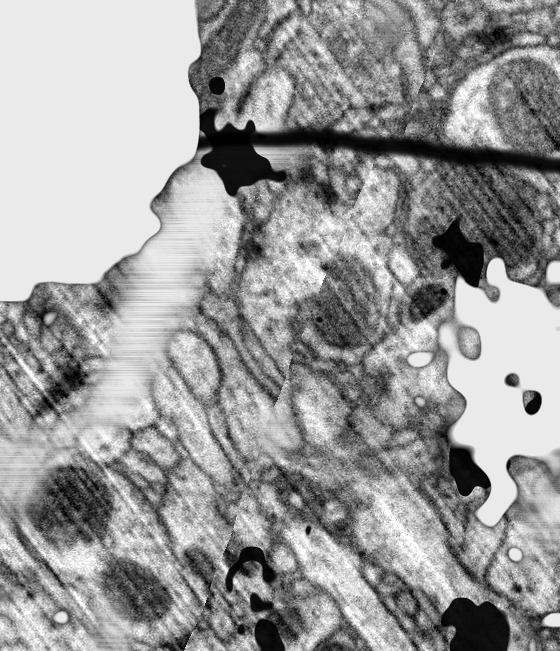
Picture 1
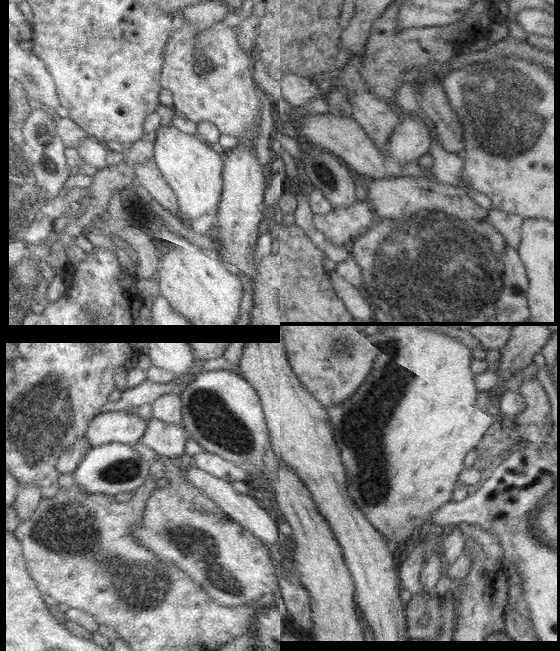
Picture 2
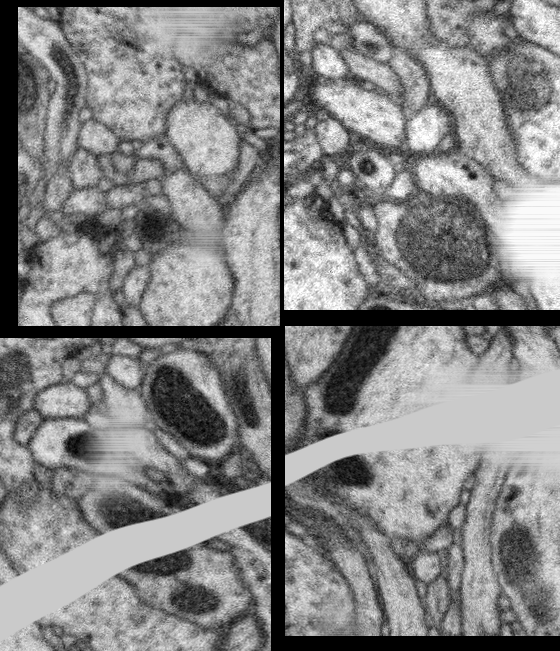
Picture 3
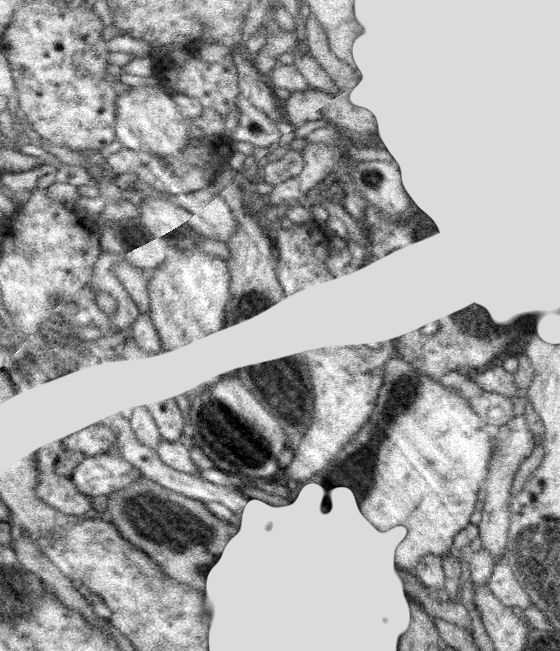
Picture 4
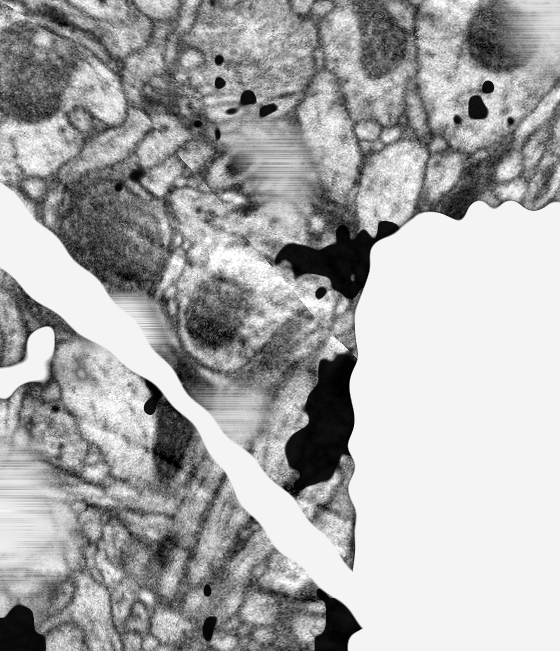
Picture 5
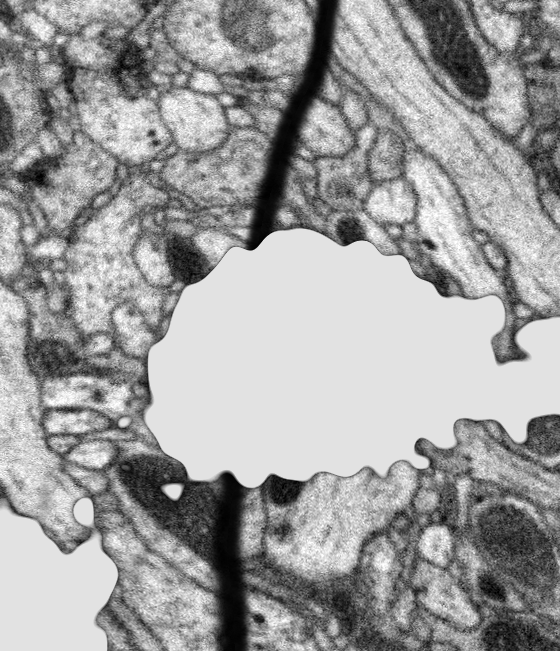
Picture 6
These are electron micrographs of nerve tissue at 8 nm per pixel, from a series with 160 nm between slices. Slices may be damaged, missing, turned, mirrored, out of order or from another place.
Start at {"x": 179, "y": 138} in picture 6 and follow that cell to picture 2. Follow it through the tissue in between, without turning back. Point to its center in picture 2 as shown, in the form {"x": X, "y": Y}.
{"x": 193, "y": 170}

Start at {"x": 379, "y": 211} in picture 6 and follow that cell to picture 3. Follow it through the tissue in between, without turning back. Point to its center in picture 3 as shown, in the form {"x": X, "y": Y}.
{"x": 427, "y": 127}

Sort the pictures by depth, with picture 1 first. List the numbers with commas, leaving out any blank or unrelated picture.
1, 5, 2, 3, 4, 6

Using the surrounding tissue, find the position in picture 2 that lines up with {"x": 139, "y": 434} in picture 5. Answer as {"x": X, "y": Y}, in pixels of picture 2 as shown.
{"x": 416, "y": 442}

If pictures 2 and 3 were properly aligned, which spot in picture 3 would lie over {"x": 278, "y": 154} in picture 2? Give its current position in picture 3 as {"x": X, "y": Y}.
{"x": 299, "y": 122}

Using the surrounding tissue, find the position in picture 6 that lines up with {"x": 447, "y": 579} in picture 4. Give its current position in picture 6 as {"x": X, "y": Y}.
{"x": 400, "y": 568}

